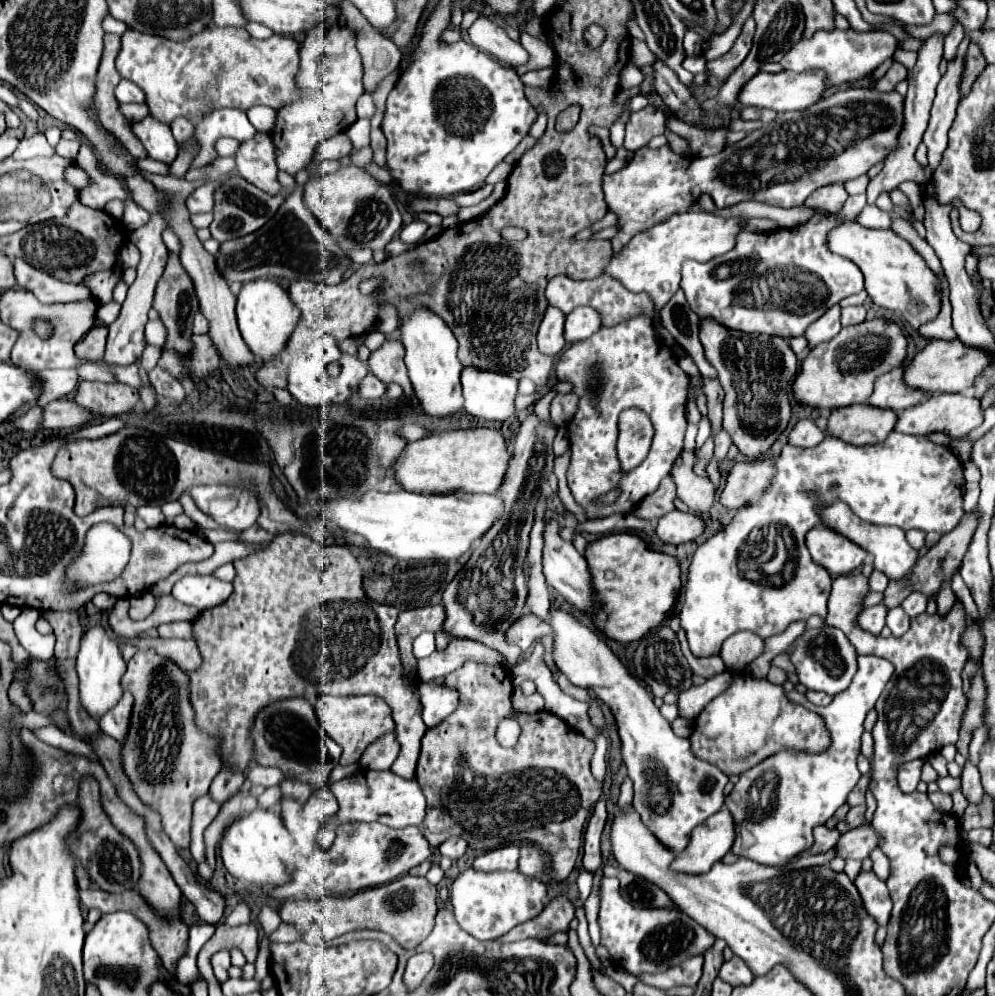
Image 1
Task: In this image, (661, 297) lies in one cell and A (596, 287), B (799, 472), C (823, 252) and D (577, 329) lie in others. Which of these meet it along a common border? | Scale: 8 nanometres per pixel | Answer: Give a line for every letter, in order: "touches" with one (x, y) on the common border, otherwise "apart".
A: touches (633, 291)
B: apart
C: touches (708, 261)
D: apart

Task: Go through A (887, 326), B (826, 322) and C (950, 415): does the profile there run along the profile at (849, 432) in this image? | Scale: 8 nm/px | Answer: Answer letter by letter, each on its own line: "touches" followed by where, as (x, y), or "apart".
A: touches (848, 405)
B: apart
C: touches (896, 421)

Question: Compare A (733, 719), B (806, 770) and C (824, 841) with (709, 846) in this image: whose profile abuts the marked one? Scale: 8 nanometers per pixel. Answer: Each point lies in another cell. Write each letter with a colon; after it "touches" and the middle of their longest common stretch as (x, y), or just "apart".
A: apart
B: touches (735, 825)
C: apart

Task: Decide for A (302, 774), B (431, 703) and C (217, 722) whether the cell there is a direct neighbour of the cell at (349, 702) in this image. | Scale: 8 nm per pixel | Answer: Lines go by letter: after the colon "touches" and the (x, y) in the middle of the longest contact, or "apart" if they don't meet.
A: touches (326, 731)
B: apart
C: touches (364, 694)

